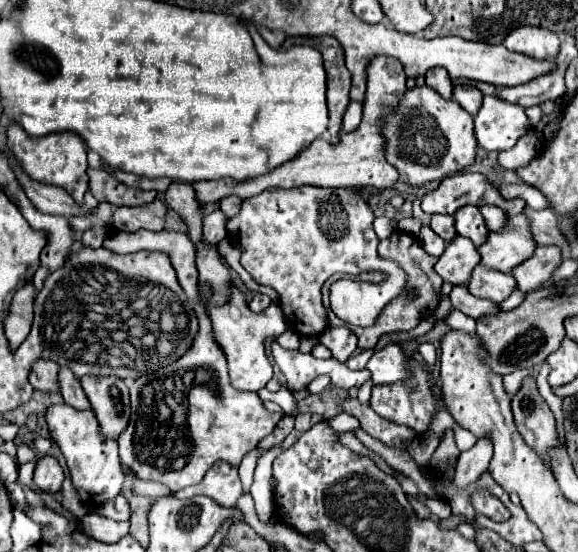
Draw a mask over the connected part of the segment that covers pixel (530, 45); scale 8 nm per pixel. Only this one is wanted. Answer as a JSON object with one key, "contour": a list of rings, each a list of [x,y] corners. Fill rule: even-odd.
{"contour":[[[523,25],[523,27],[513,29],[505,37],[503,45],[507,49],[517,51],[517,53],[525,53],[525,55],[531,55],[531,57],[537,57],[537,59],[549,59],[551,55],[557,55],[561,41],[549,29]]]}

